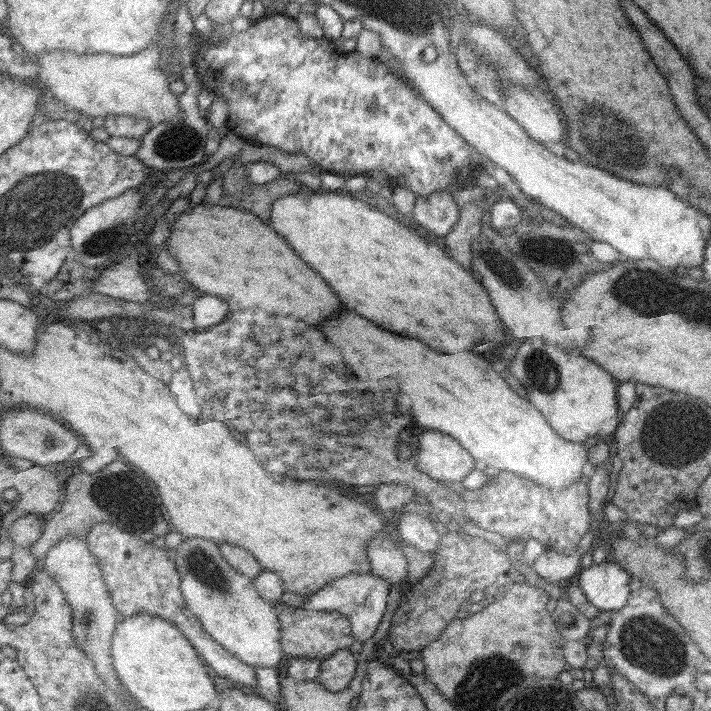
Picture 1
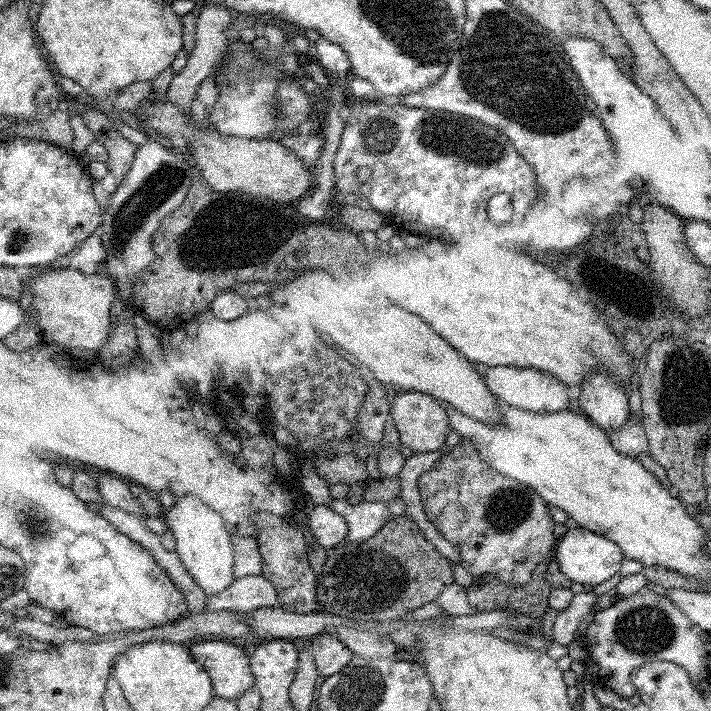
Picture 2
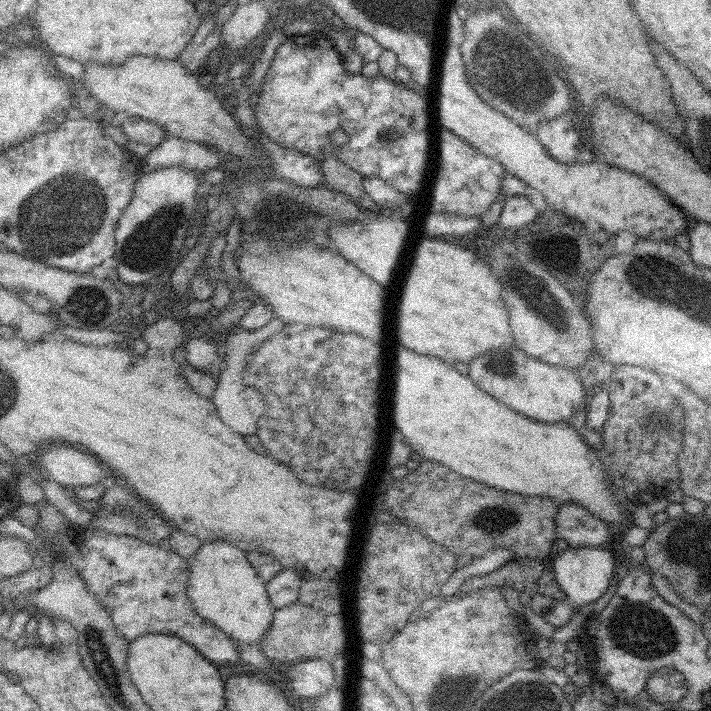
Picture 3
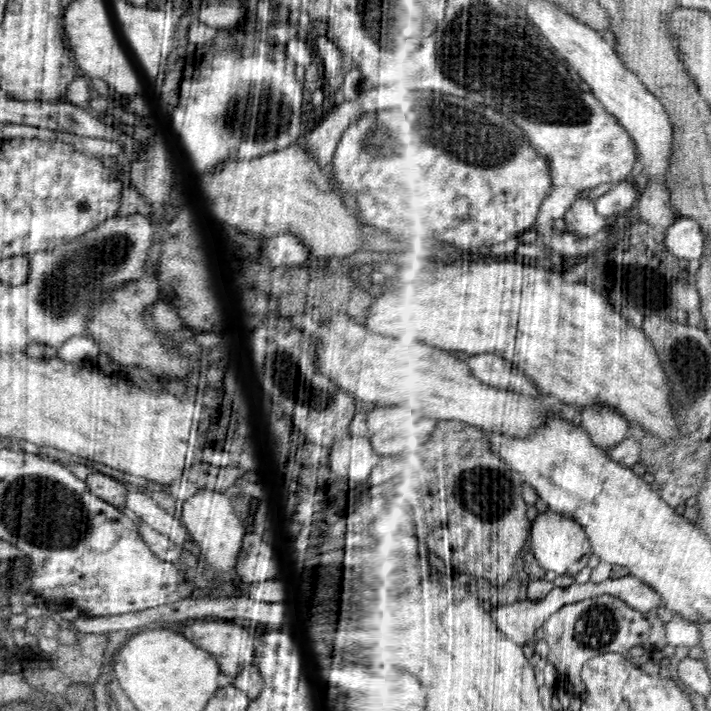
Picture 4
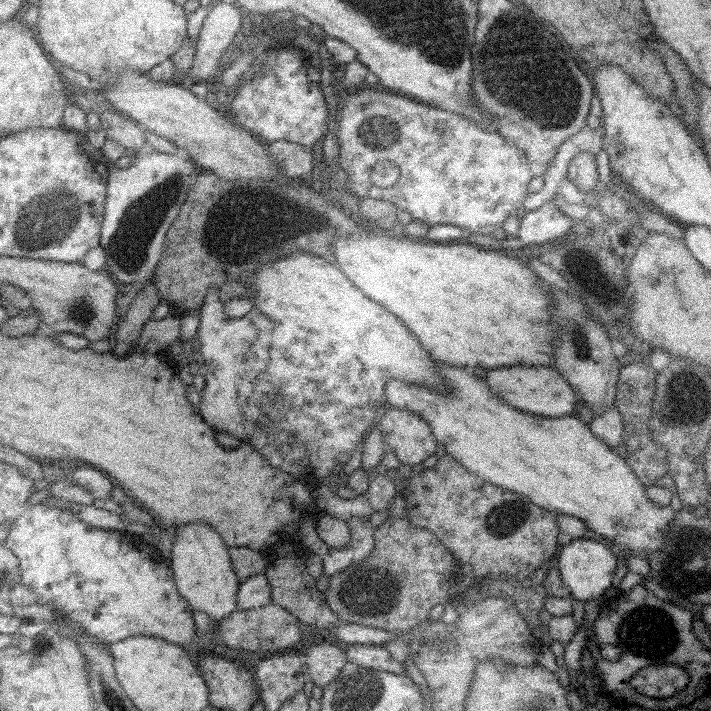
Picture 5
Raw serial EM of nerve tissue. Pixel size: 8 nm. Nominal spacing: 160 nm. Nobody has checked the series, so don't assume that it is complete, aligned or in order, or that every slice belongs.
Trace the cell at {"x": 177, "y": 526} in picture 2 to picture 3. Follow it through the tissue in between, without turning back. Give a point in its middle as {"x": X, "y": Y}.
{"x": 225, "y": 590}

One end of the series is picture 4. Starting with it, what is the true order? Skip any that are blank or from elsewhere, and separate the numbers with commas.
4, 2, 5, 3, 1

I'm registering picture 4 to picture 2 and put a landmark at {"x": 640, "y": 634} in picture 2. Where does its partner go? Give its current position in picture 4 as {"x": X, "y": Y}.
{"x": 600, "y": 629}

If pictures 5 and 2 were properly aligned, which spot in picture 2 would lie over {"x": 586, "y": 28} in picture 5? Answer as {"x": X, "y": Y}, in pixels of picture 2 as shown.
{"x": 579, "y": 32}

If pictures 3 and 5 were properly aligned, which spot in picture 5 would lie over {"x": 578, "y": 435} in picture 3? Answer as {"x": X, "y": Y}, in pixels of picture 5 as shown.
{"x": 589, "y": 436}

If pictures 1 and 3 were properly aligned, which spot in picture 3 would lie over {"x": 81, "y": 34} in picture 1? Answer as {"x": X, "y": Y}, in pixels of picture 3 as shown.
{"x": 101, "y": 30}

